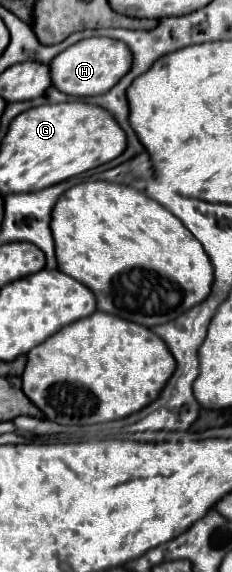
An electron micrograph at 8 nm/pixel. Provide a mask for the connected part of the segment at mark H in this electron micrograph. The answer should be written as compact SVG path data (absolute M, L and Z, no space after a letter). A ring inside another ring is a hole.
M92 37L92 39L84 39L78 41L76 45L68 47L66 51L62 51L52 63L52 85L68 95L76 95L76 97L92 97L92 95L102 95L106 91L110 91L110 87L114 87L122 75L126 75L126 71L130 71L130 63L132 63L132 55L130 49L116 39L108 39L108 37Z

